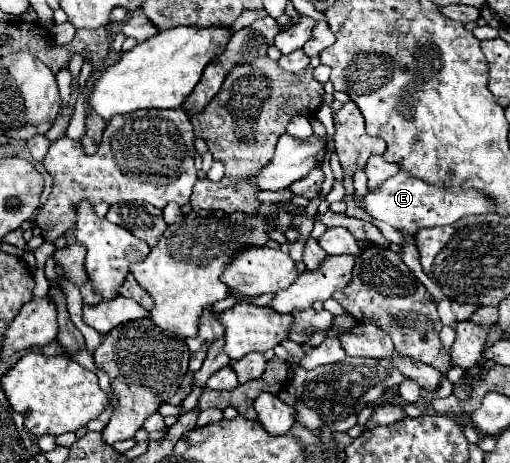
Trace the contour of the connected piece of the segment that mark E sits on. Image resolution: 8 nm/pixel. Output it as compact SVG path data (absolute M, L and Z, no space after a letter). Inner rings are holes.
M398 172L394 178L386 180L376 194L366 194L362 198L362 204L366 212L382 220L390 226L404 228L408 234L416 234L418 228L424 226L448 226L456 220L468 216L468 214L488 214L494 212L494 204L490 198L482 196L476 190L464 190L464 188L438 188L432 184L426 184L418 178L406 176L406 172Z

